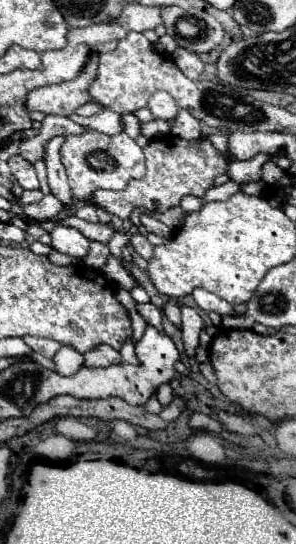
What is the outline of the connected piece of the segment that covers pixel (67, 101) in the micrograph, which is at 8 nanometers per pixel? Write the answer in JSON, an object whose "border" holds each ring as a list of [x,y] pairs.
{"border":[[[91,54],[91,60],[87,62],[87,66],[83,68],[83,72],[77,78],[31,90],[27,94],[25,108],[29,112],[39,110],[45,116],[47,114],[69,116],[79,106],[83,106],[91,100],[87,90],[89,90],[89,84],[95,80],[95,76],[97,76],[97,54]]]}

